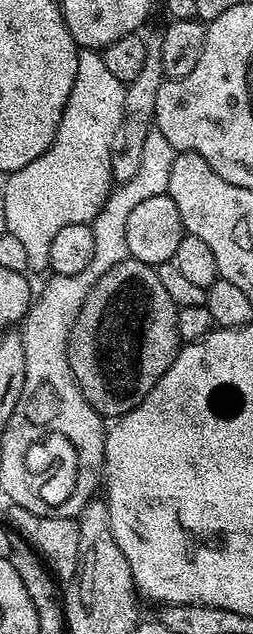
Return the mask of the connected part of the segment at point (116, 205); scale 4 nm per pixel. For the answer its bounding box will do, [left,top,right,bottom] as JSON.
[30,129,176,312]

